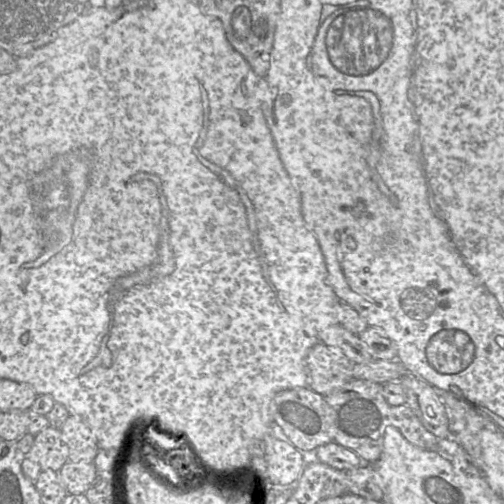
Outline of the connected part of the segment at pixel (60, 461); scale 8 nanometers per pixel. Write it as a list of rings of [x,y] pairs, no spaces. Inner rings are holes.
[[[47,426],[37,433],[27,457],[39,464],[42,470],[59,471],[69,461],[68,447],[60,429]]]

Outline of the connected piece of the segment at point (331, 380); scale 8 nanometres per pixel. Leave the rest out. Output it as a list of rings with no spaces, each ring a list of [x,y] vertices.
[[[318,343],[310,348],[305,359],[307,388],[326,396],[353,380],[355,364],[340,349]]]

